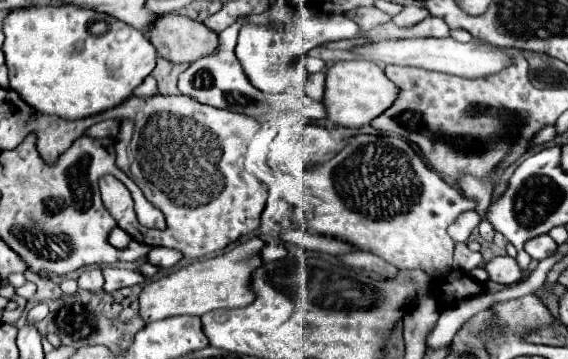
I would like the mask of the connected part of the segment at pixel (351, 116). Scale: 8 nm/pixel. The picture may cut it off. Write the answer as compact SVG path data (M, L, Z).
M371 60L337 62L325 72L325 76L327 84L325 84L323 104L327 106L329 120L347 128L361 128L369 124L373 118L391 108L401 92L399 86L385 76L383 68Z

